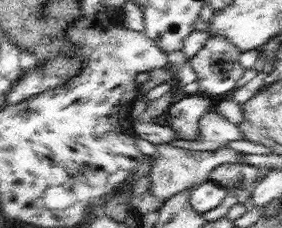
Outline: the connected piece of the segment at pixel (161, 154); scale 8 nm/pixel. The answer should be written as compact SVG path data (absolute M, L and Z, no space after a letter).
M170 142L168 144L156 144L154 146L154 156L152 156L152 168L148 172L152 196L158 198L160 204L164 204L174 194L180 194L182 190L186 190L190 186L198 186L202 182L208 182L210 174L216 166L238 164L242 156L248 156L248 154L244 154L240 150L234 150L234 148L228 148L228 146L224 146L220 150L210 150L210 152L202 152L202 150L194 152L194 150L184 150L184 148L172 146Z

